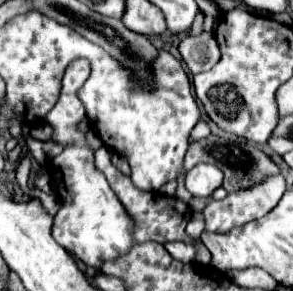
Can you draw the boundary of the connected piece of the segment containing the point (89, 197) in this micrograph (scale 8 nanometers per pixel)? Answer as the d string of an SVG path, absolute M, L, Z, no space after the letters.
M76 59L66 67L60 99L44 117L44 121L54 127L52 139L66 145L66 149L48 163L48 173L58 187L58 199L62 203L60 211L54 215L52 235L68 253L78 257L86 265L100 269L104 261L126 253L134 245L134 241L130 233L132 219L110 189L106 177L98 173L94 165L94 151L88 147L84 133L78 129L78 123L86 117L86 111L76 93L84 85L88 75L90 63L86 59Z

